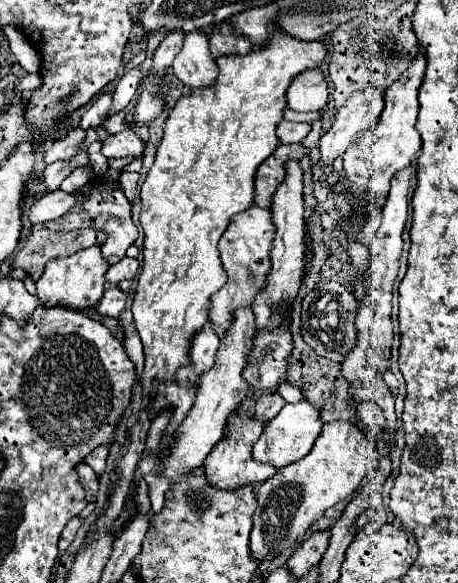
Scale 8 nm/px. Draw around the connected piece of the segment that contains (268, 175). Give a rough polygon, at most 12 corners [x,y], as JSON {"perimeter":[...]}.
{"perimeter":[[301,143],[279,145],[255,177],[255,205],[269,209],[285,179],[285,161],[301,161]]}

